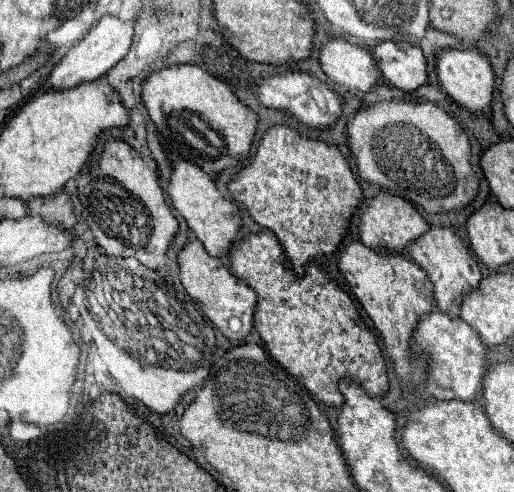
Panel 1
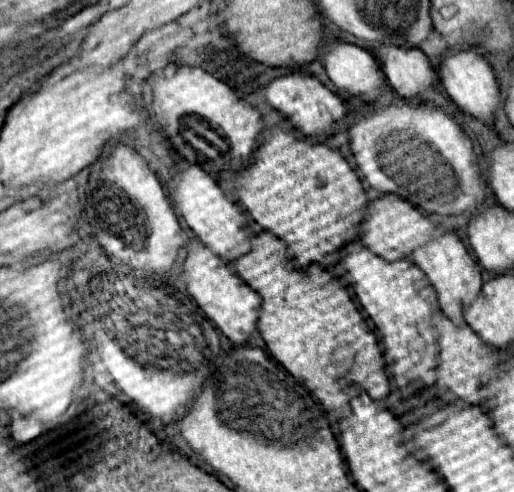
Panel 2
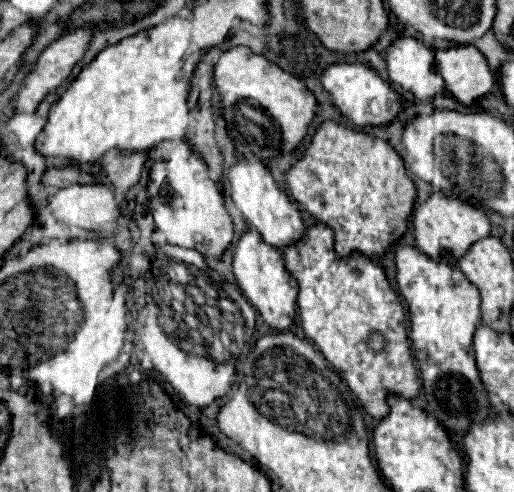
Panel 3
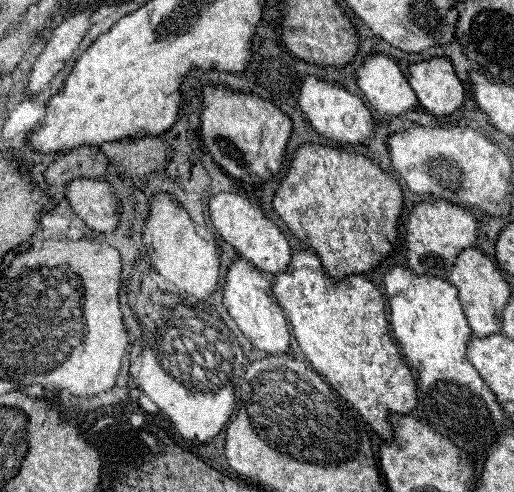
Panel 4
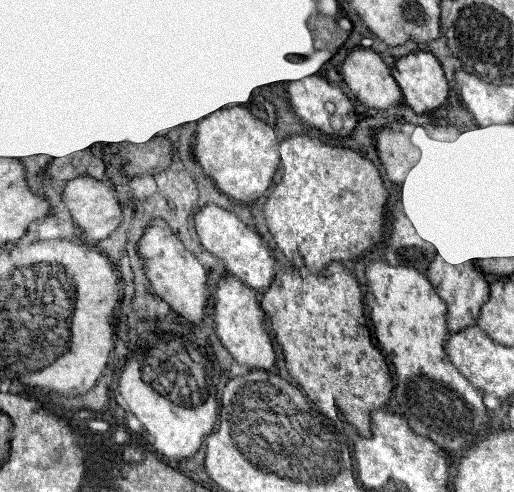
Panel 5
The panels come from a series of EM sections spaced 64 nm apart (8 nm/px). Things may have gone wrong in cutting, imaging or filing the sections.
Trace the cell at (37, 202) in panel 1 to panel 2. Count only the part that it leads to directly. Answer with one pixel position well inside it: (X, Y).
(64, 198)

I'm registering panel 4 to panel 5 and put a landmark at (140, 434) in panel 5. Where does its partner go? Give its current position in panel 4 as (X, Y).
(161, 423)

